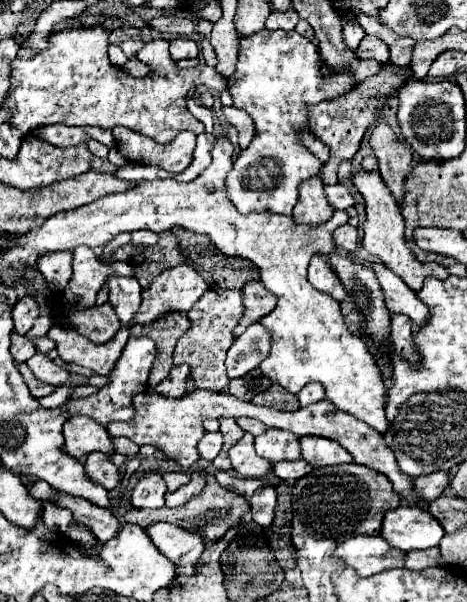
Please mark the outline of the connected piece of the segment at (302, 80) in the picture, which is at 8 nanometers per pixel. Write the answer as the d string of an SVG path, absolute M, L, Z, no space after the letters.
M264 29L264 31L258 31L256 35L248 35L248 37L242 37L242 39L240 39L238 63L236 63L234 75L228 79L228 91L230 91L232 99L234 99L234 107L236 107L236 109L244 109L244 111L254 119L254 125L256 125L256 135L254 135L252 143L248 145L248 149L242 149L242 151L238 153L238 157L236 157L236 161L234 161L234 167L232 167L232 171L230 171L230 177L228 177L228 199L236 205L236 209L238 209L240 213L246 215L246 213L252 213L252 211L270 211L270 213L292 215L292 209L294 209L294 205L296 205L296 201L298 201L298 183L320 173L323 163L312 153L308 153L308 149L304 149L302 143L300 143L300 139L298 139L300 129L308 129L308 105L316 105L316 103L320 103L320 101L324 101L324 99L334 99L334 97L338 97L338 95L348 93L348 91L354 89L354 79L352 79L350 73L330 73L330 75L324 77L324 75L320 73L320 67L322 67L322 59L320 59L318 49L312 45L312 41L304 39L304 37L302 37L300 33L296 33L296 31L286 33L286 31L268 31L268 29Z

